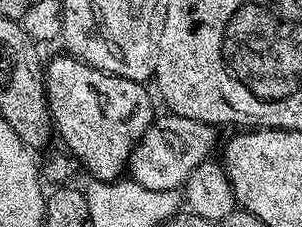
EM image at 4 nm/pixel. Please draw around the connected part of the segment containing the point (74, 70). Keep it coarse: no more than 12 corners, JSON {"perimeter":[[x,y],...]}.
{"perimeter":[[44,65],[56,135],[92,179],[126,171],[155,119],[142,81]]}

